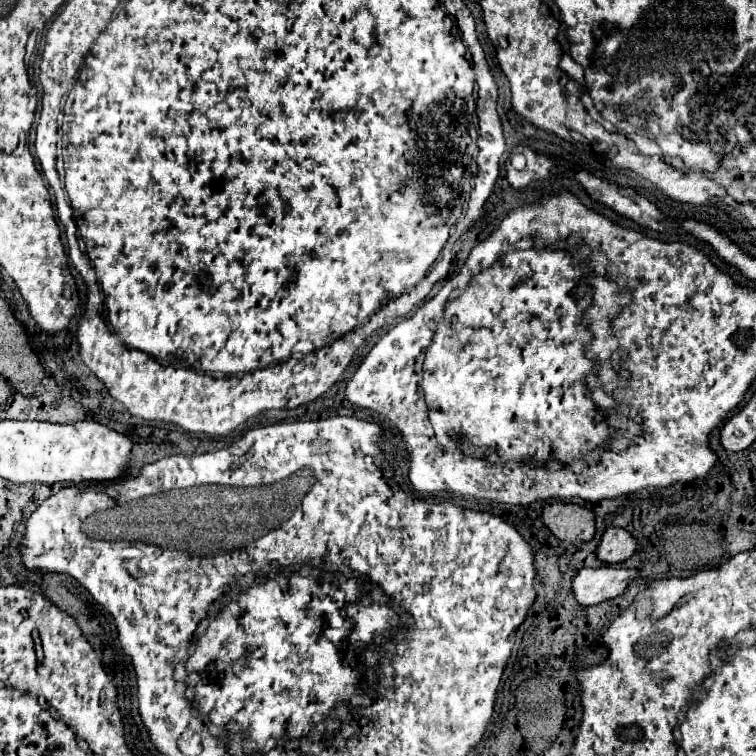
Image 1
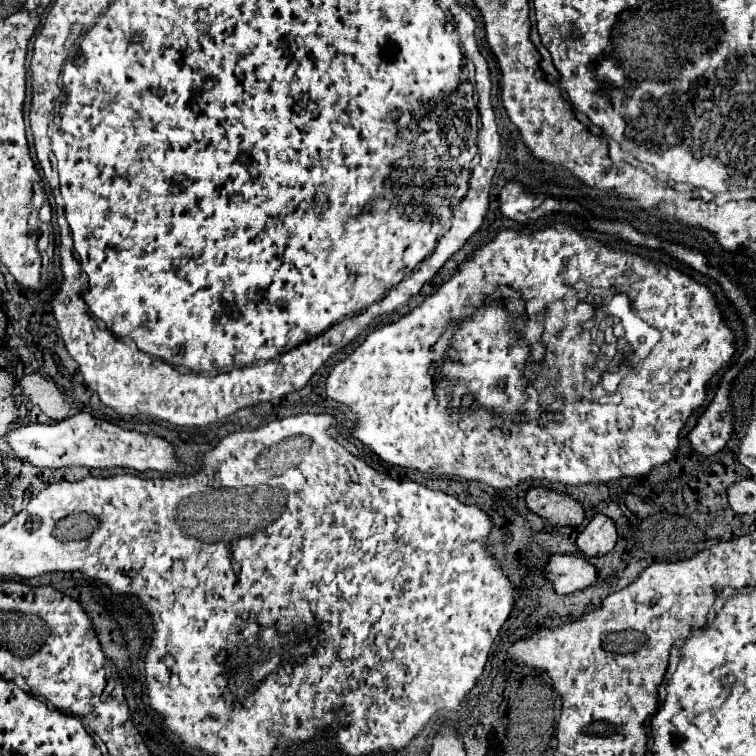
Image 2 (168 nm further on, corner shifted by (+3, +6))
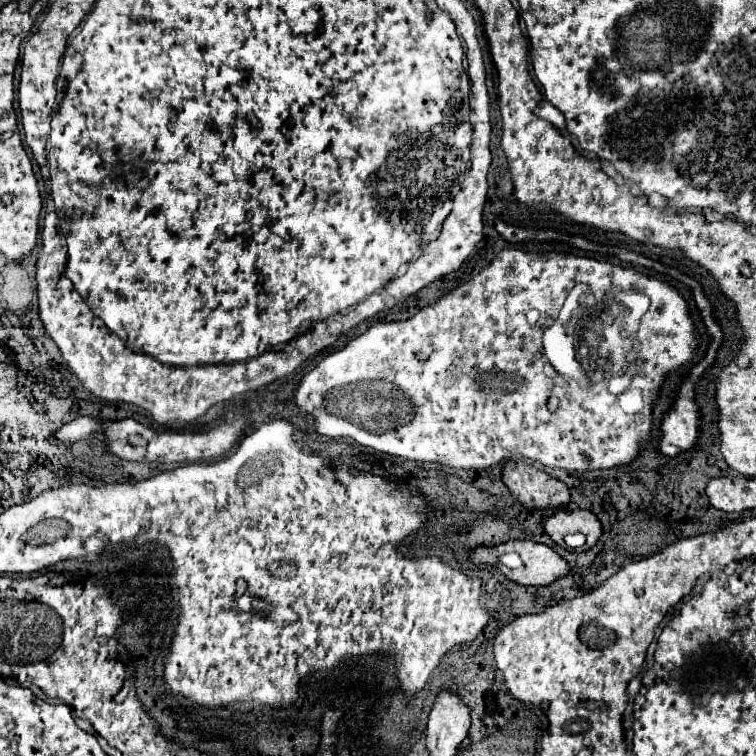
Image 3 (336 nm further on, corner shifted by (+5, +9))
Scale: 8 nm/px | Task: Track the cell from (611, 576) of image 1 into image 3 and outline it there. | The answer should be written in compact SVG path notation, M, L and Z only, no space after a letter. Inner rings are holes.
M517 539L517 541L507 541L503 545L497 545L497 547L479 547L473 551L471 559L475 563L487 563L487 565L495 565L501 569L501 573L505 573L507 579L515 581L515 583L521 583L521 585L551 585L553 581L569 575L571 571L571 565L557 553L553 551L551 547L543 545L543 543L535 543L531 539ZM517 557L517 559L515 559ZM507 561L513 561L513 565L517 567L509 567Z

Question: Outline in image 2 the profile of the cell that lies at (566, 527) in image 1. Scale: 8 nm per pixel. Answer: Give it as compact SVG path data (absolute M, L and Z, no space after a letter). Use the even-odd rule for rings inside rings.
M543 486L529 488L525 492L525 502L531 512L549 520L553 526L573 526L575 528L585 518L583 506L577 500L573 500L571 496L563 492L549 490Z

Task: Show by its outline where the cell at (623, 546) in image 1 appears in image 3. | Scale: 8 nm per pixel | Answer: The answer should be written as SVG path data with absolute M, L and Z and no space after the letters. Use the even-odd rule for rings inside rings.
M561 509L561 511L557 511L555 515L551 515L549 519L545 519L543 525L545 525L545 531L551 535L551 539L553 539L559 547L565 547L565 549L571 549L571 551L577 551L577 553L595 547L595 545L599 543L601 535L603 535L603 525L601 525L599 517L597 517L595 513L591 513L591 511L587 511L587 509ZM573 533L583 533L583 535L587 537L587 541L585 541L583 547L575 547L575 549L573 549L573 547L569 547L569 545L565 543L565 537L567 537L567 535L573 535Z

